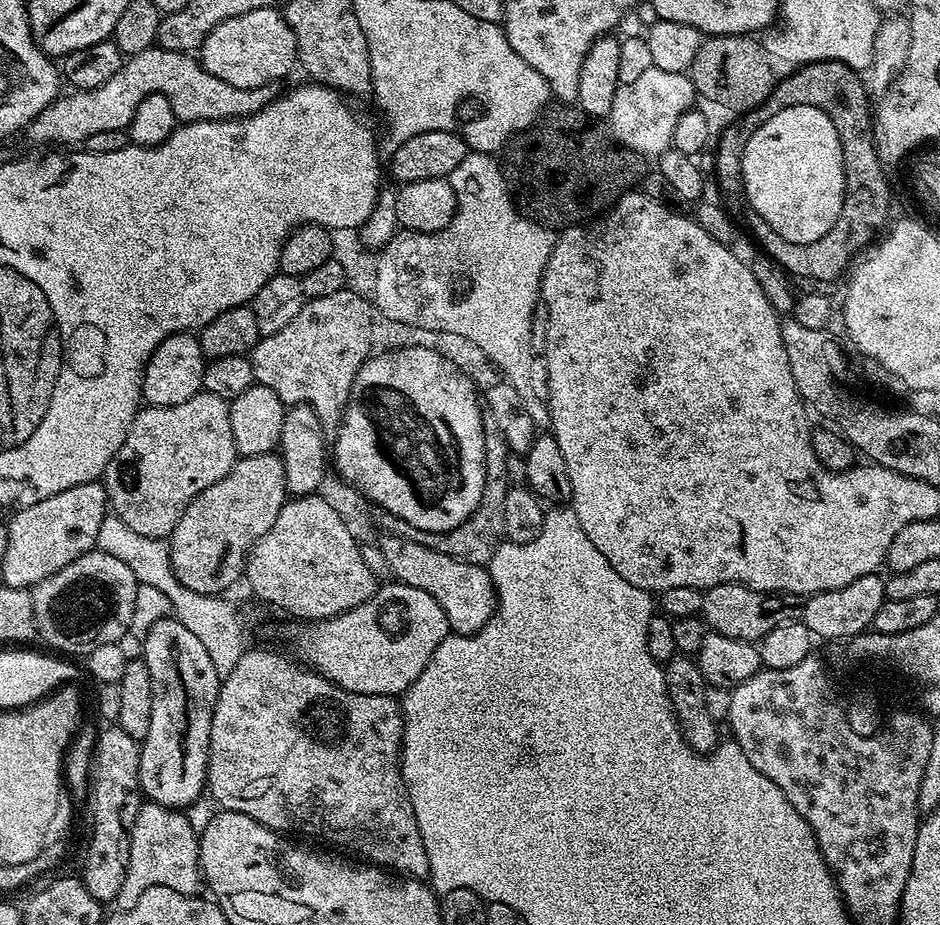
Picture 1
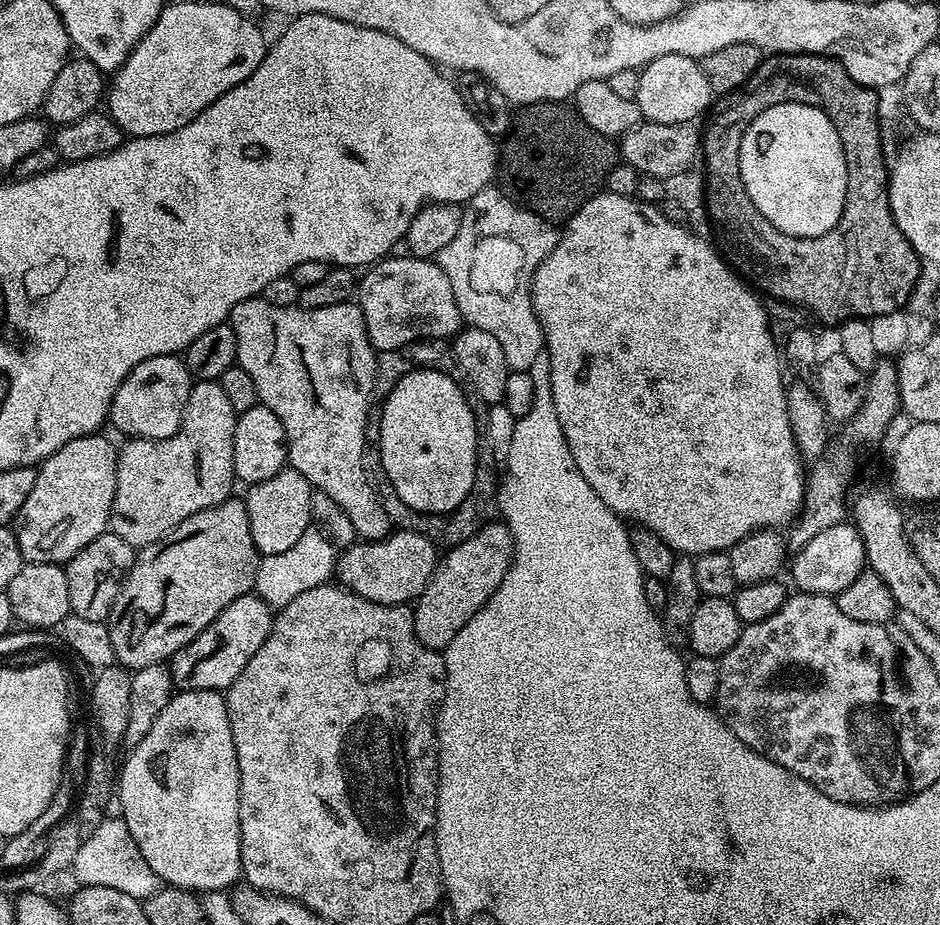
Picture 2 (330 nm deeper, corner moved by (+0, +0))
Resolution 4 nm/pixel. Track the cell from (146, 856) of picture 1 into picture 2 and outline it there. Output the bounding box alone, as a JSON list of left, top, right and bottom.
[70,818,162,901]

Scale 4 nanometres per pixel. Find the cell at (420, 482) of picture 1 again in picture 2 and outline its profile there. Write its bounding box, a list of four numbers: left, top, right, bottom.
[380,368,478,514]

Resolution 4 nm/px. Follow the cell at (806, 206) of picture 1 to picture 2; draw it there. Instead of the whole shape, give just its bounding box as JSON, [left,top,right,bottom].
[740,103,846,236]

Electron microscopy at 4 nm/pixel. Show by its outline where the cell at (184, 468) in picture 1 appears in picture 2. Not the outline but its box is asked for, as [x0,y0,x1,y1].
[110,380,237,550]

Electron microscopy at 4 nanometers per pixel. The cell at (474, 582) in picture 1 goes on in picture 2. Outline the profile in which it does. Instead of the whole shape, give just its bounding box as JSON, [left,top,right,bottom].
[230,296,394,541]

